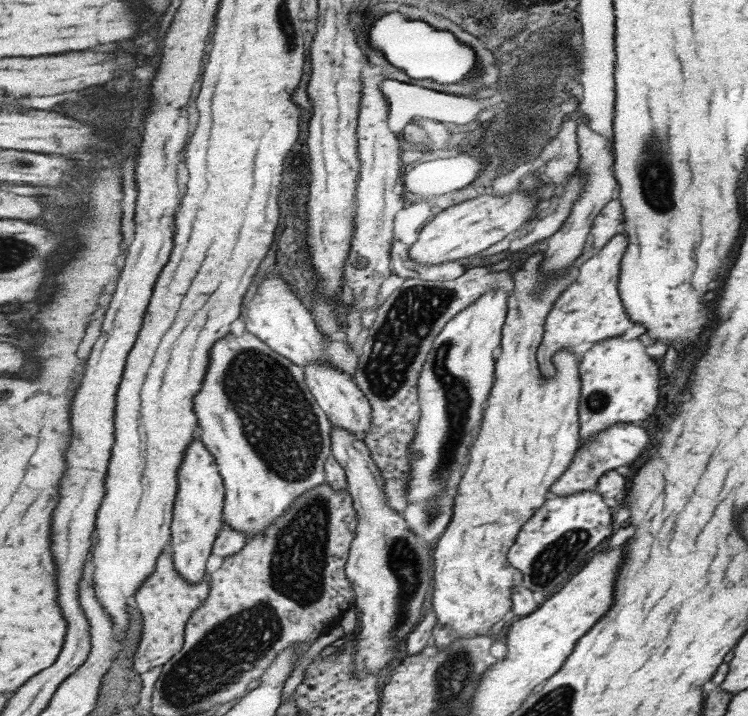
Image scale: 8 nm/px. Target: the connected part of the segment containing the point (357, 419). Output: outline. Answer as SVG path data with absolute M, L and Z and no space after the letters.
M329 362L321 366L307 366L305 370L307 384L315 398L318 399L319 406L322 406L330 416L332 426L345 428L351 434L357 434L361 439L365 438L369 430L373 428L374 407L371 406L370 399L367 398L354 377Z

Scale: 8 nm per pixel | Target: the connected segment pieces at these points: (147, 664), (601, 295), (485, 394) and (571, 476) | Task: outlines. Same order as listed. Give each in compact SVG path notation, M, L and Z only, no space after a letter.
M164 551L158 558L155 572L143 583L142 589L133 599L142 610L143 630L139 652L136 654L135 670L139 673L149 672L157 666L166 665L175 655L179 654L185 645L186 626L191 615L203 606L203 602L210 597L210 575L203 578L199 584L191 584L187 579L181 578L175 570L174 555L171 551Z
M628 235L614 236L600 251L595 252L581 265L576 278L555 302L546 320L542 345L538 348L539 366L547 378L553 378L557 374L558 367L553 364L555 354L563 350L573 350L581 356L591 350L593 345L619 337L635 326L635 322L627 314L622 295L619 294L622 260L629 245Z
M491 290L483 293L483 297L469 305L463 312L455 315L442 333L435 339L432 350L428 354L419 380L419 398L422 401L422 421L419 422L418 433L412 448L412 480L408 489L407 499L411 503L423 503L431 500L437 493L446 488L459 485L467 469L467 448L473 442L471 430L483 418L483 404L487 402L496 379L496 366L493 352L501 347L501 332L506 325L510 302L507 290Z
M619 422L611 428L607 428L597 434L591 440L582 440L581 449L578 451L574 462L570 465L570 469L550 491L550 496L569 496L573 493L587 493L590 491L598 491L598 485L601 478L621 466L629 467L635 462L635 458L649 446L649 436L643 428L637 428L631 422Z

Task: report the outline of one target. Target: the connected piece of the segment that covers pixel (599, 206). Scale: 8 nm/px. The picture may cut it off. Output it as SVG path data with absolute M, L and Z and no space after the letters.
M580 119L578 123L578 143L581 164L579 164L577 171L587 175L587 186L579 194L579 198L575 200L571 216L561 226L561 230L548 240L545 259L543 259L543 272L549 274L549 276L561 276L583 254L589 243L589 236L593 230L595 219L601 214L603 207L613 200L613 190L618 184L614 172L615 156L611 154L609 138L595 132L593 127L589 126L589 122Z

